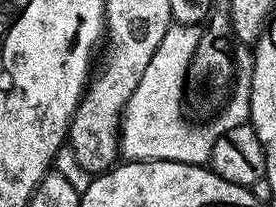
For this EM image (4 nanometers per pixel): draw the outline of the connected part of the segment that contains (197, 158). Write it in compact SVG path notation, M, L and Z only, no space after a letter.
M171 24L164 39L160 39L160 47L156 47L156 55L148 59L144 79L140 79L136 91L132 91L132 97L122 112L120 153L126 161L189 161L191 165L202 165L209 158L221 133L249 122L254 58L251 50L246 47L233 50L233 84L218 113L222 114L207 125L193 125L186 121L182 114L182 88L184 91L188 85L187 73L199 36L199 26Z

